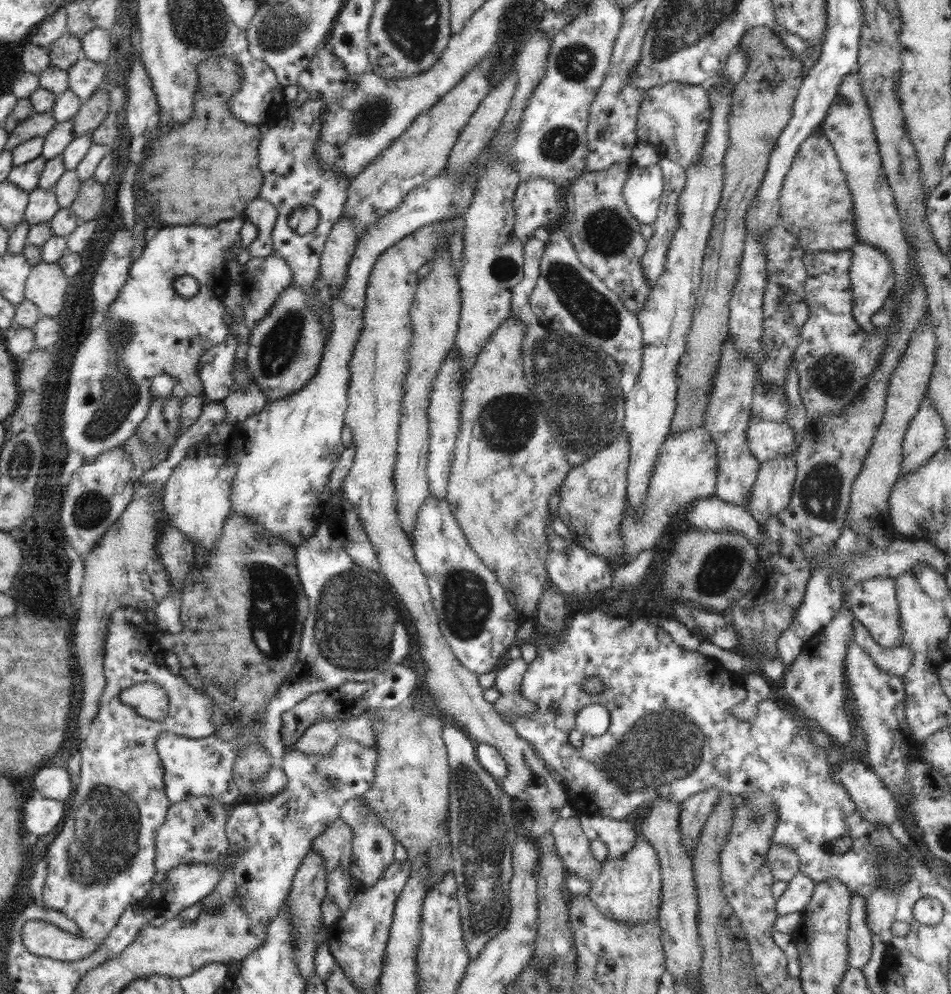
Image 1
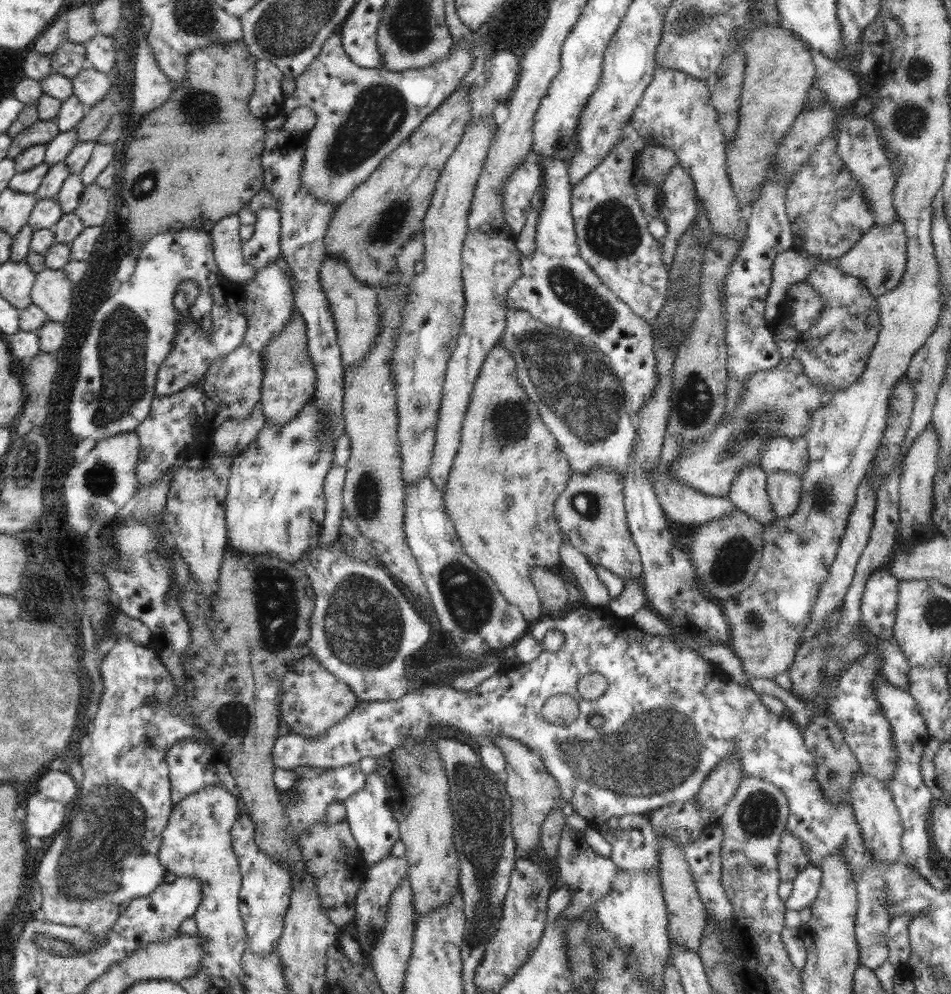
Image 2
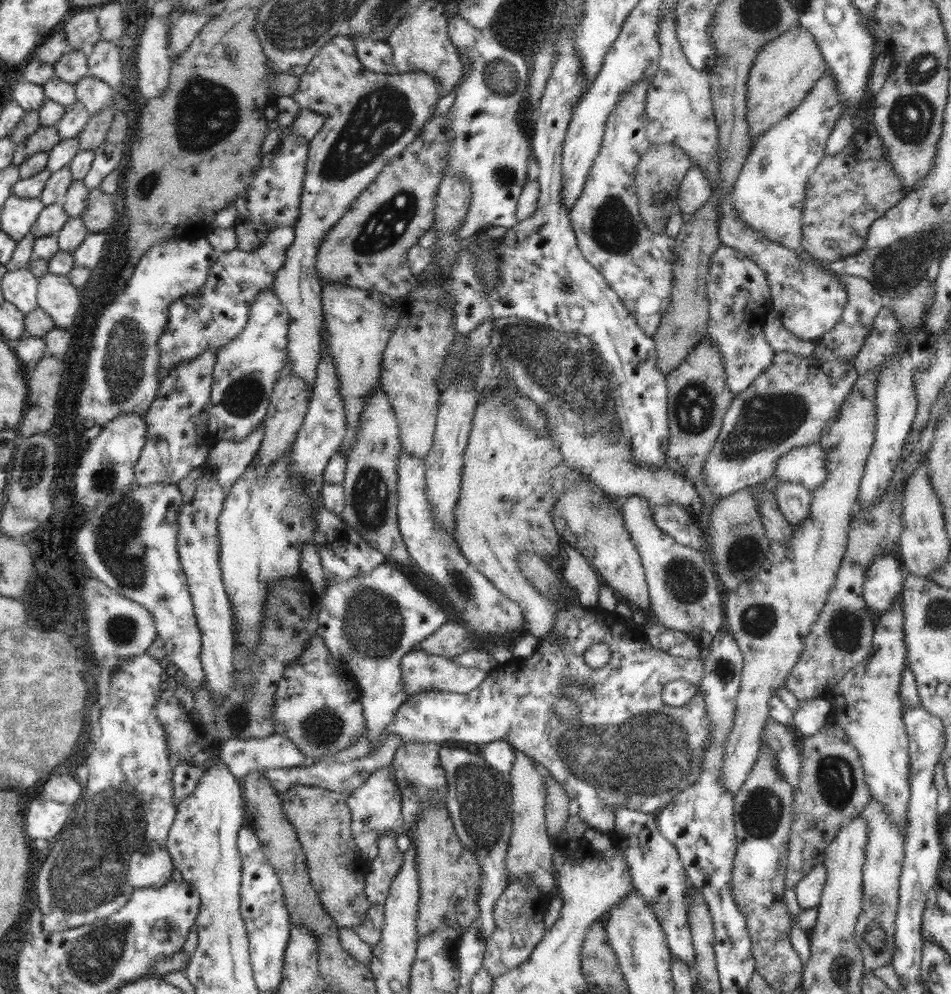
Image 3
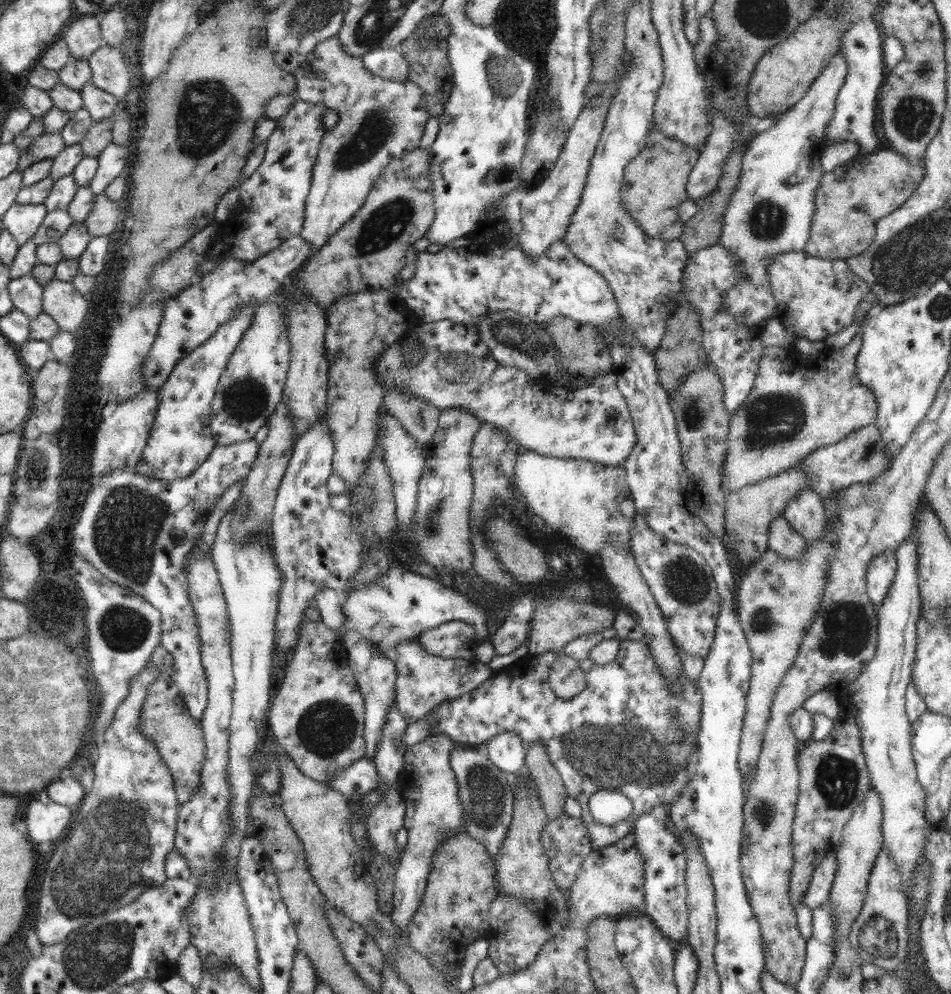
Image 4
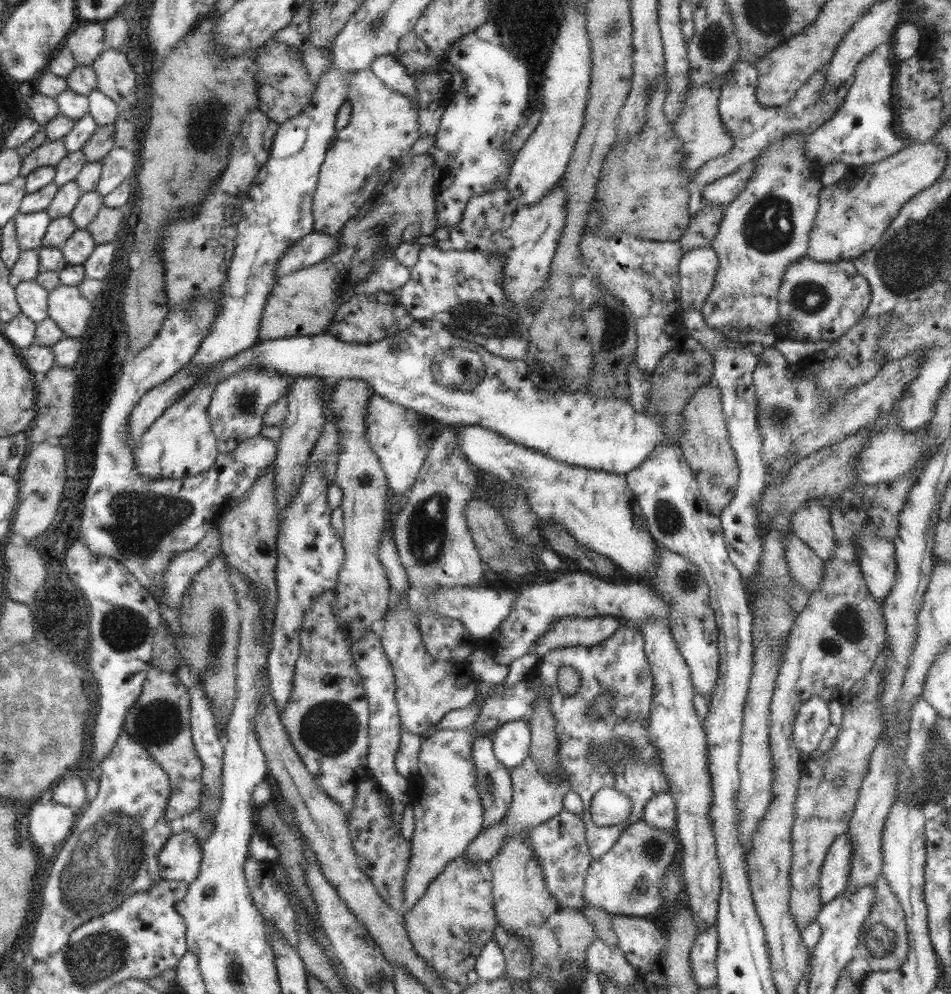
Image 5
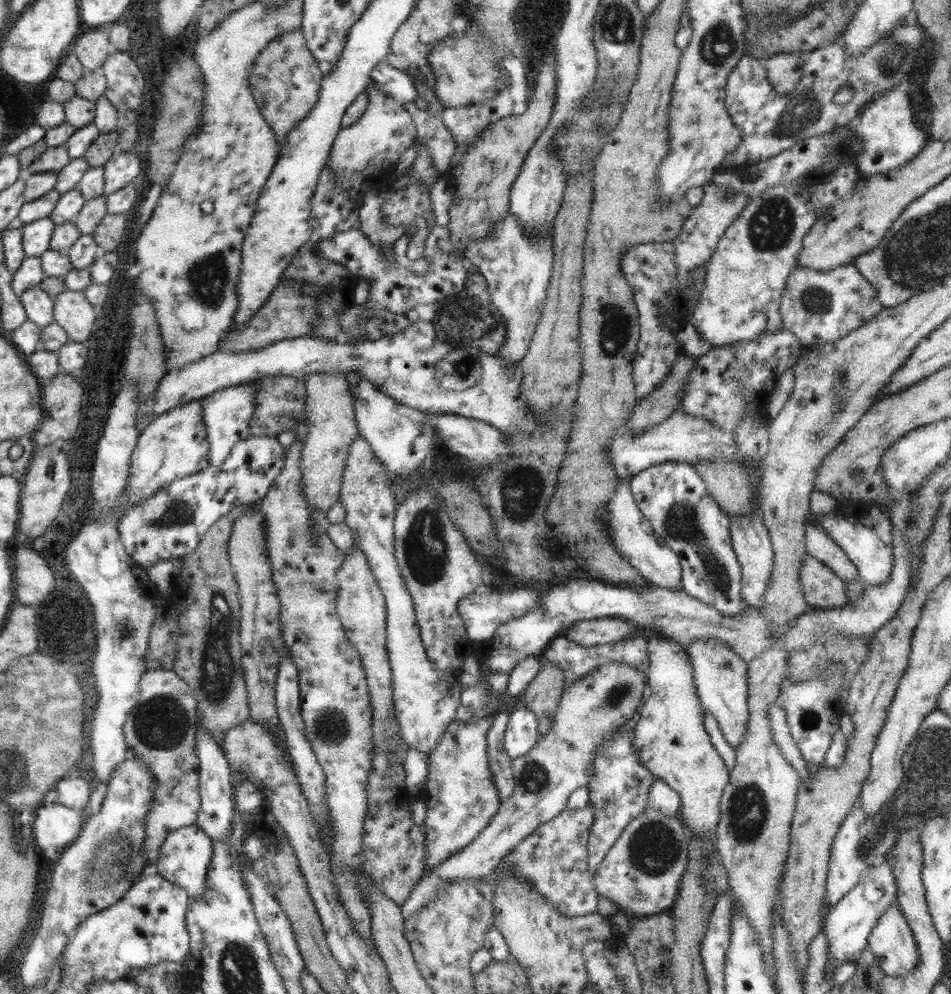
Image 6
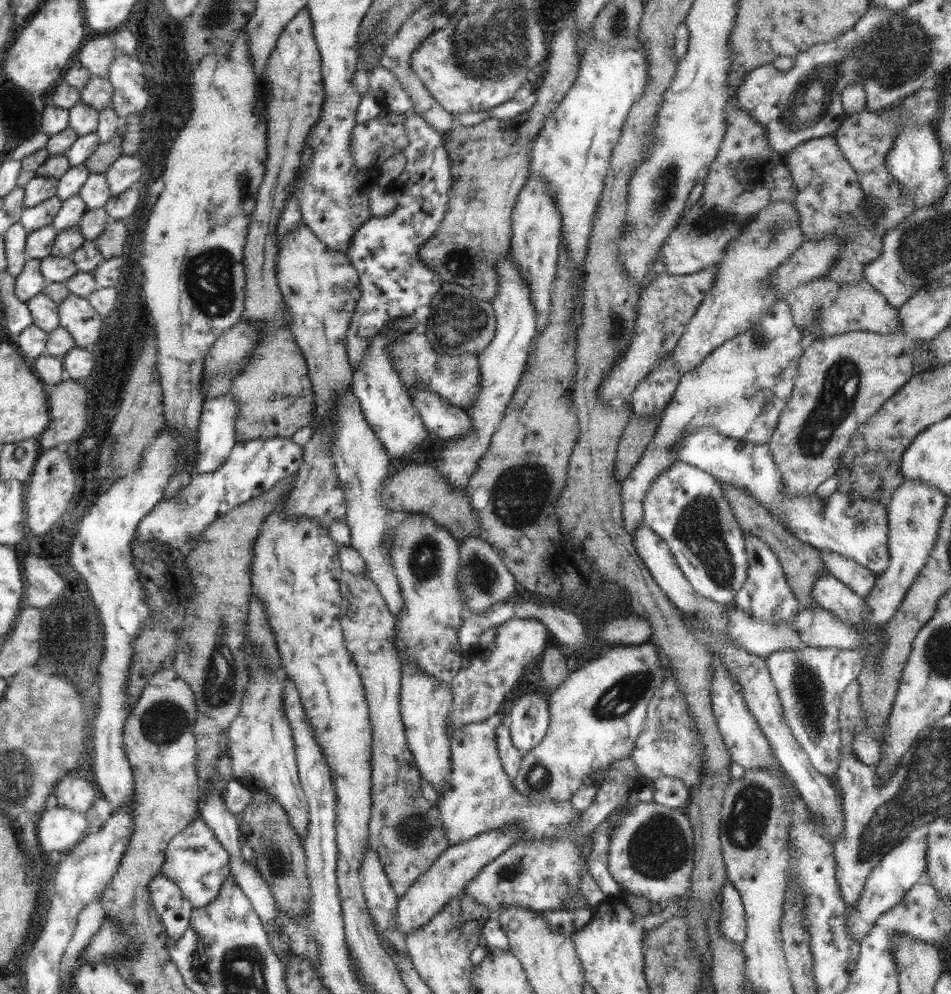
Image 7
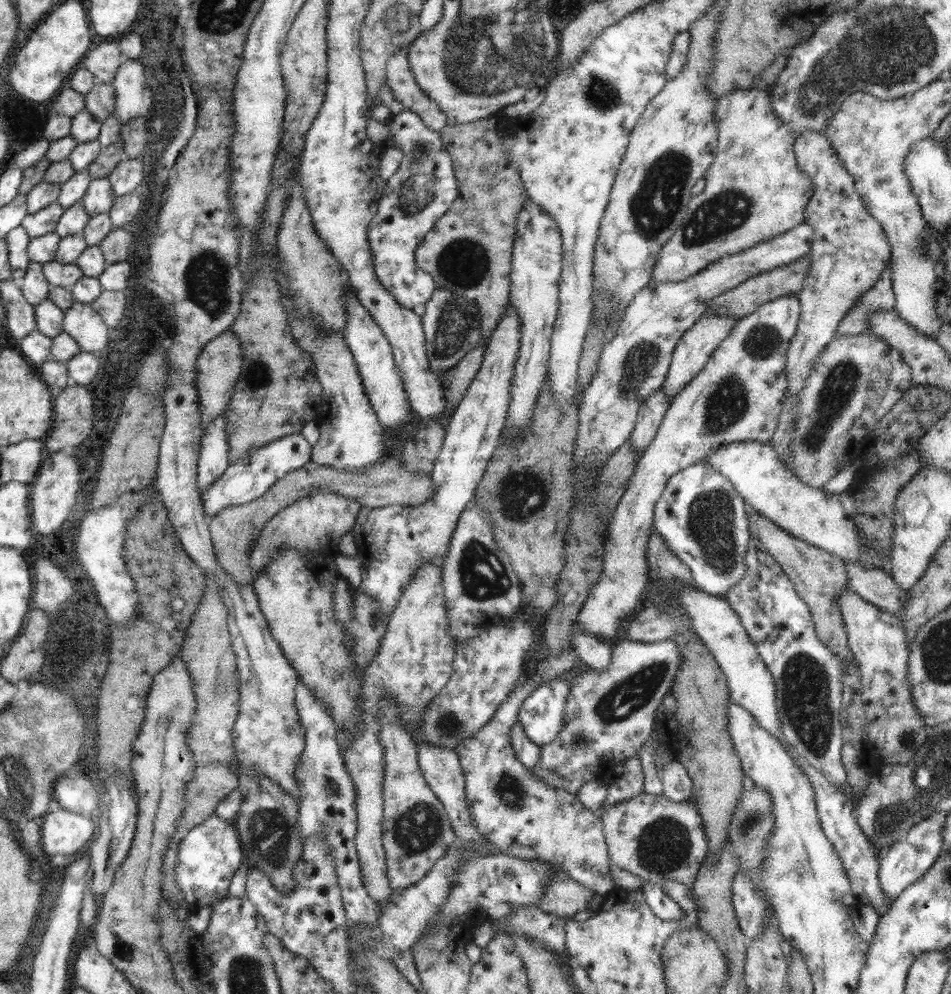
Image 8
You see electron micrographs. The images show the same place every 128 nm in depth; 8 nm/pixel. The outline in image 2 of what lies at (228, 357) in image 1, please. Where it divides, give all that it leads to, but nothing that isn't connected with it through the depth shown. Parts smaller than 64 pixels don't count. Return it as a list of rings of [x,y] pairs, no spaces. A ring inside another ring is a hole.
[[[223,278],[219,285],[210,288],[213,305],[211,308],[211,332],[203,332],[201,326],[191,317],[189,308],[198,297],[199,288],[194,280],[183,280],[173,298],[174,306],[181,314],[179,331],[175,334],[174,346],[170,354],[160,365],[155,378],[155,396],[162,397],[180,392],[193,382],[201,382],[209,366],[219,358],[228,356],[244,342],[247,331],[247,320],[244,310],[245,288],[239,282]]]

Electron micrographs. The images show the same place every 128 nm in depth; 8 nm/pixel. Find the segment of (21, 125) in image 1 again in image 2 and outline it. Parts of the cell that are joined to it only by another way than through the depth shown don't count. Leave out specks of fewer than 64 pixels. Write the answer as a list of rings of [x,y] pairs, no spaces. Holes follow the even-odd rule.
[[[38,119],[34,124],[27,126],[22,132],[19,132],[11,139],[11,145],[8,149],[7,157],[13,159],[20,152],[30,148],[30,146],[47,144],[61,130],[54,120]]]

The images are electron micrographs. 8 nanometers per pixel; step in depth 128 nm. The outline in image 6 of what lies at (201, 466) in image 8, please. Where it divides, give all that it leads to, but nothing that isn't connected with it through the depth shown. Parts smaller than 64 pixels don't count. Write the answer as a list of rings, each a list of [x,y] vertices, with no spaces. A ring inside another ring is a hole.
[[[240,383],[236,386],[227,386],[202,398],[203,423],[207,430],[210,465],[220,466],[231,454],[236,442],[251,435],[249,421],[255,411],[256,389],[254,383]]]

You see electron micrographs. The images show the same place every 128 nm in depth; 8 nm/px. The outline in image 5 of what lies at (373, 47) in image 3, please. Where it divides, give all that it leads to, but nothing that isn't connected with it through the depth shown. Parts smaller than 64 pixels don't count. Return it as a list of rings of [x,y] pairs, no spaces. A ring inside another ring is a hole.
[[[394,54],[376,57],[371,64],[371,72],[392,90],[418,101],[415,80]]]

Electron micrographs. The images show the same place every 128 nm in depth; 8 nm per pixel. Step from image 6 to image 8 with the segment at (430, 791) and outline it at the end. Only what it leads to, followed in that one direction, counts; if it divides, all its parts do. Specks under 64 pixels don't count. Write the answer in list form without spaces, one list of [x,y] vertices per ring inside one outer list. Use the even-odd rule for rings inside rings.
[[[569,648],[557,656],[547,655],[536,673],[514,687],[493,717],[469,739],[455,748],[466,780],[466,798],[475,827],[497,851],[521,859],[552,863],[570,878],[595,893],[611,895],[616,888],[614,867],[607,851],[599,813],[586,809],[576,794],[552,788],[524,766],[511,745],[510,729],[517,723],[520,705],[526,697],[558,675],[568,672],[579,656]]]

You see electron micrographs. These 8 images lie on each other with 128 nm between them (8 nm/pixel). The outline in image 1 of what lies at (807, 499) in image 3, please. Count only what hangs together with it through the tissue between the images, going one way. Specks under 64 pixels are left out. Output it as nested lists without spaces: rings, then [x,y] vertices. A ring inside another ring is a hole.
[[[776,457],[761,462],[756,482],[750,492],[750,504],[745,510],[760,524],[774,514],[780,514],[790,504],[796,482],[797,464],[794,458]]]

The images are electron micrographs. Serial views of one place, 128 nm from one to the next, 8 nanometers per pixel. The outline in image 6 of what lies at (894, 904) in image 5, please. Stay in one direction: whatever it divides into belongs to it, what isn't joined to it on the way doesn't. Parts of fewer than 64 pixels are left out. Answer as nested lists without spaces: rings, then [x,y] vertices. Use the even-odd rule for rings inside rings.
[[[890,905],[881,914],[877,925],[874,926],[868,937],[867,948],[876,957],[876,961],[880,964],[880,969],[892,978],[906,978],[908,974],[916,972],[918,963],[920,963],[914,933],[904,915],[899,911],[898,906]]]

